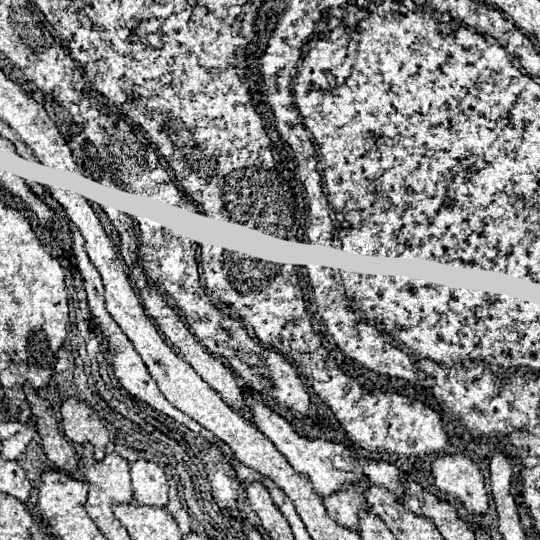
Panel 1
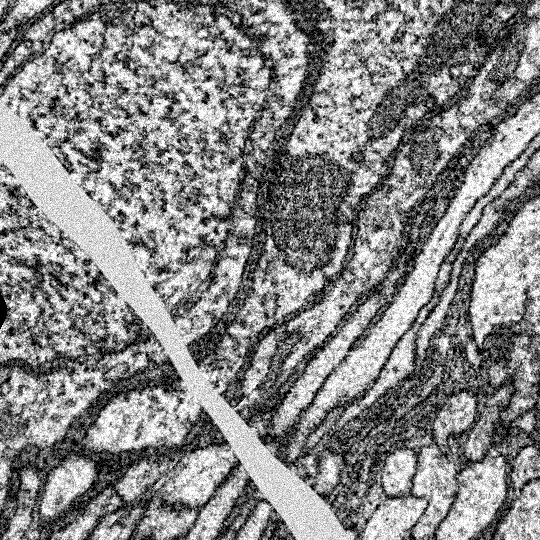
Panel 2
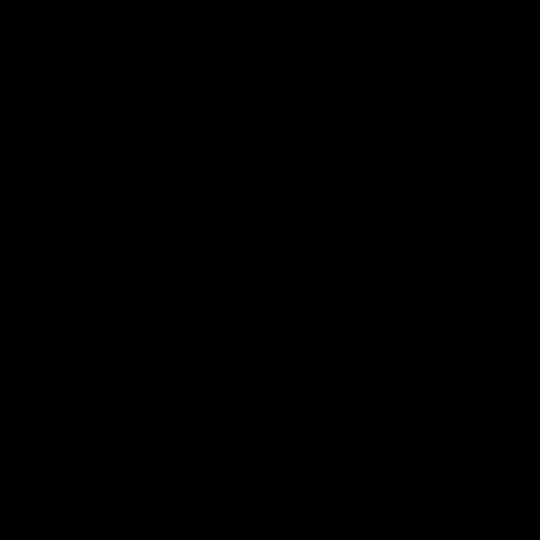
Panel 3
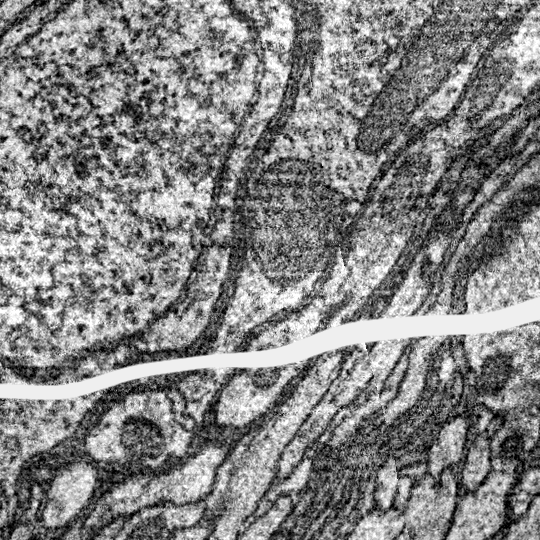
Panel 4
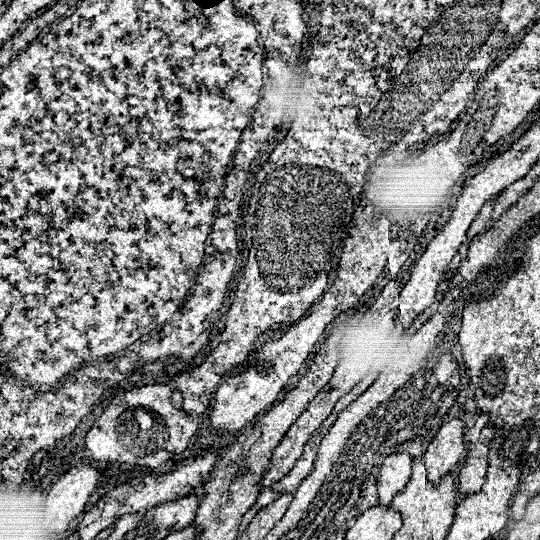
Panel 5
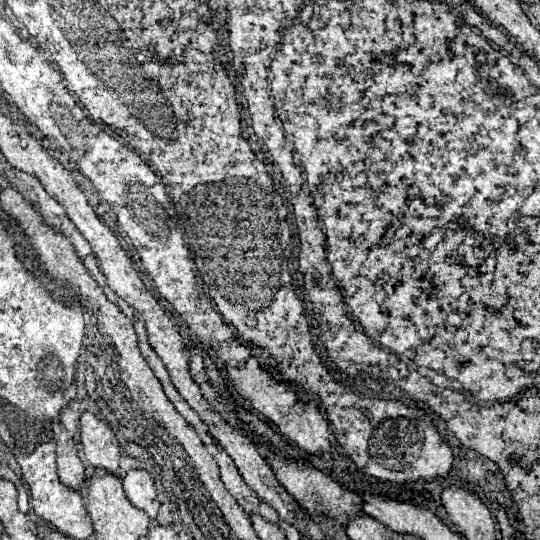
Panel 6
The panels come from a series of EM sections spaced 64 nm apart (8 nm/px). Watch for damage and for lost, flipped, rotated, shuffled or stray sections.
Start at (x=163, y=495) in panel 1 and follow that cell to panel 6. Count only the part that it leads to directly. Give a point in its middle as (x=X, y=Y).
(x=139, y=487)

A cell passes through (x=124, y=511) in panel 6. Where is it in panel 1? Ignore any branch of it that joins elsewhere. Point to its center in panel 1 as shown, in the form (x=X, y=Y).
(x=109, y=478)

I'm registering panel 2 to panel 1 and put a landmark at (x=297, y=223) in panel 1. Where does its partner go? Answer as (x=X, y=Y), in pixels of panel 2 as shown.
(x=266, y=212)

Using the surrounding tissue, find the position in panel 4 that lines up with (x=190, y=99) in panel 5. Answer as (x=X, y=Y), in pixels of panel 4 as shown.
(x=189, y=89)

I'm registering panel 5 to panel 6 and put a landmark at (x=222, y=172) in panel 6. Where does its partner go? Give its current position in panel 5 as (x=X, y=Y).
(x=315, y=160)

